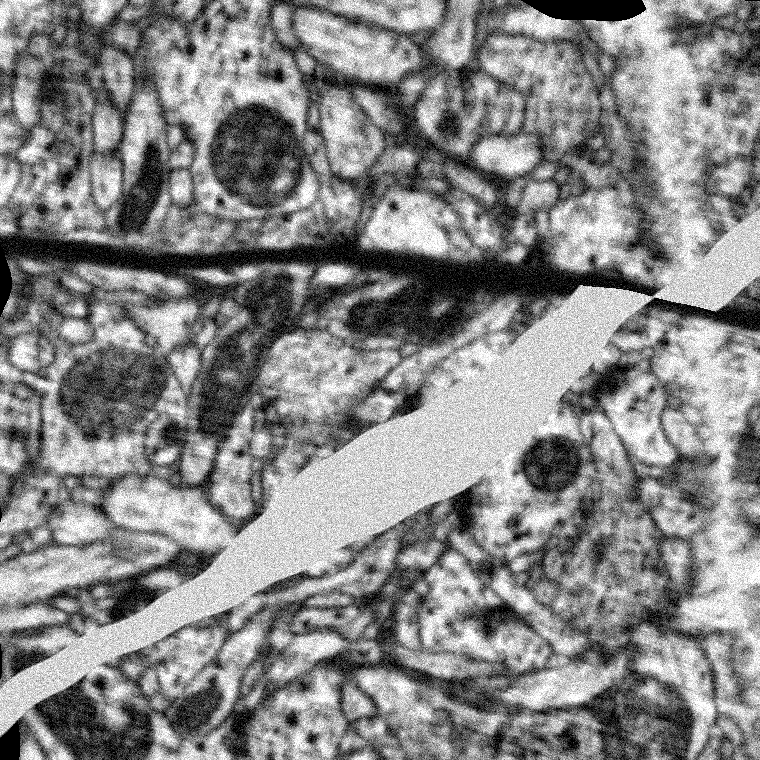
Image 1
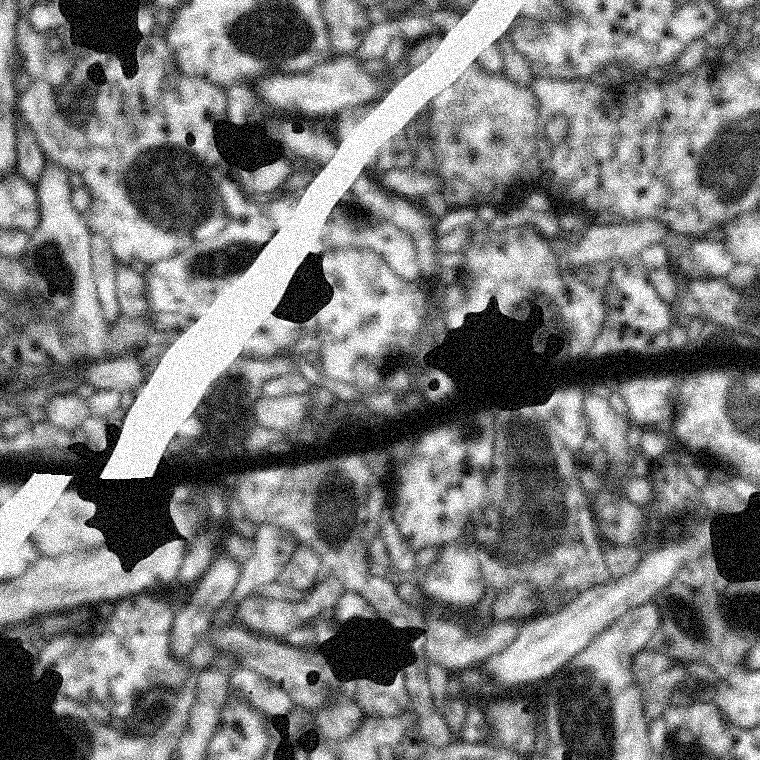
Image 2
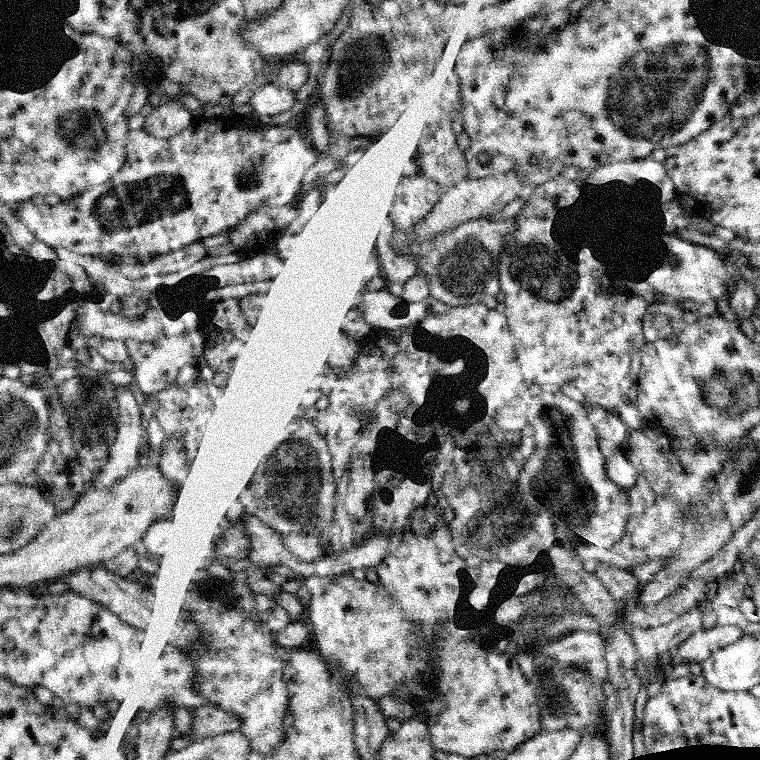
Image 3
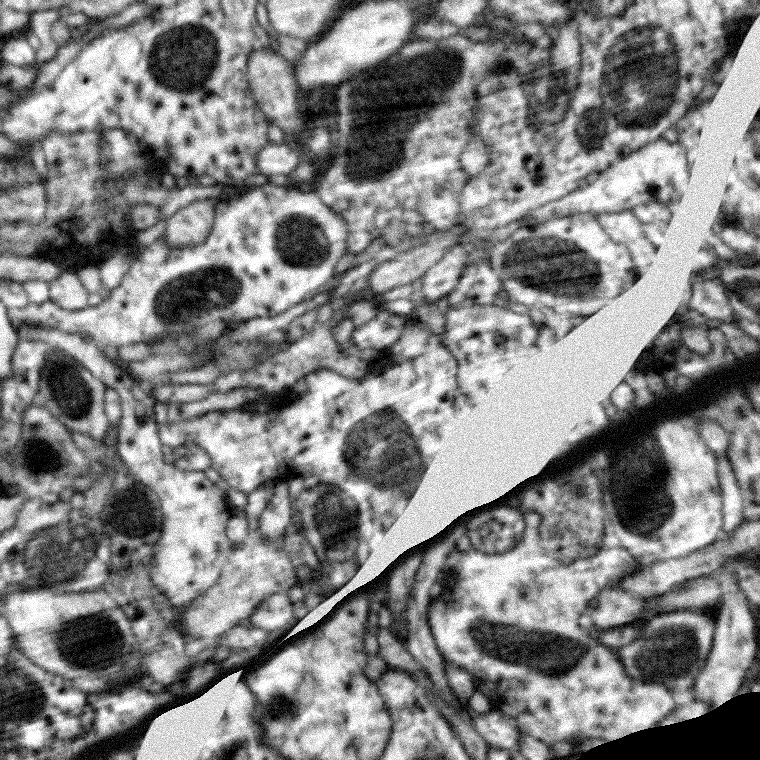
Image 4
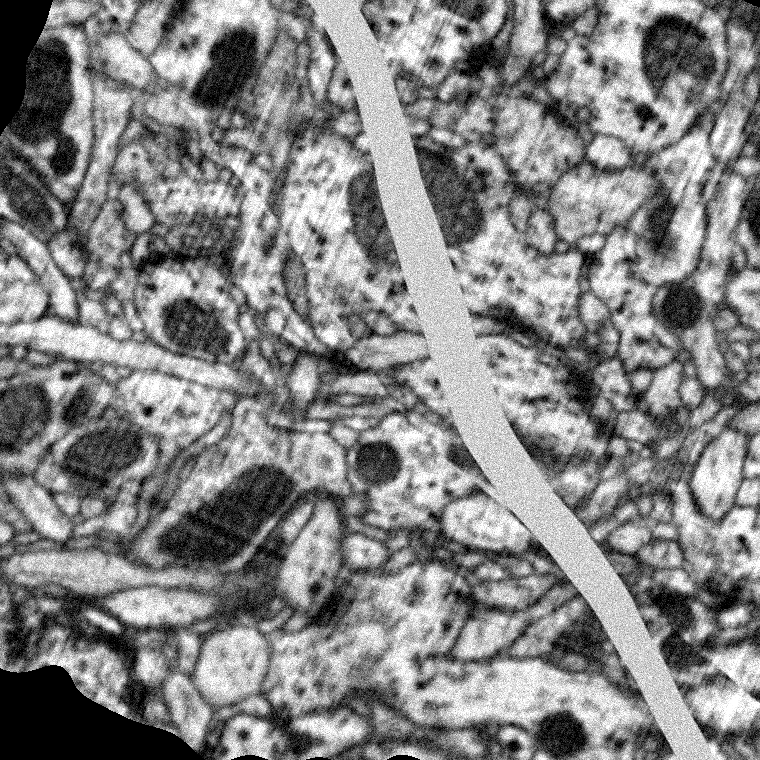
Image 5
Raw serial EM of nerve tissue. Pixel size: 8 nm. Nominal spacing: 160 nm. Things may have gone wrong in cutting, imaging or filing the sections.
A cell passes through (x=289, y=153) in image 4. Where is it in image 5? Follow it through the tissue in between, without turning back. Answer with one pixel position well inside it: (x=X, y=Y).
(x=360, y=551)

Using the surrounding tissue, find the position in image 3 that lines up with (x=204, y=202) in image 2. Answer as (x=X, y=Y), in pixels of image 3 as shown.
(x=117, y=141)

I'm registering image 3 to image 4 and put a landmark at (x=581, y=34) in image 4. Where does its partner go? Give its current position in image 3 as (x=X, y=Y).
(x=594, y=39)

